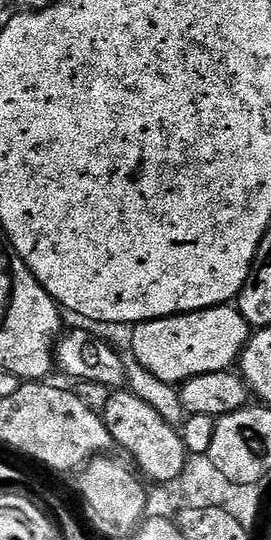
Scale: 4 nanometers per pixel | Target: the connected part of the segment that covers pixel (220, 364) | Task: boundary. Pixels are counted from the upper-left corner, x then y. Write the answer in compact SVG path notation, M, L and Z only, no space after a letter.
M233 304L139 322L132 330L132 357L143 368L147 368L151 376L174 384L203 376L207 372L230 369L240 359L251 337L249 322Z

